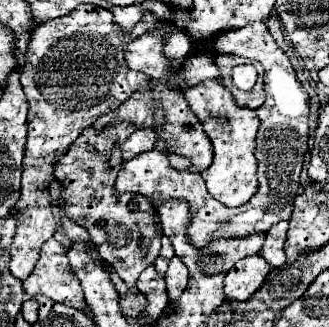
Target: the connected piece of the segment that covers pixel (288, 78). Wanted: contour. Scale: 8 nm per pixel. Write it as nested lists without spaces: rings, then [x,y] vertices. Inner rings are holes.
[[[250,22],[242,28],[226,30],[216,38],[214,44],[216,52],[220,54],[234,54],[234,56],[248,56],[258,60],[266,68],[266,104],[256,110],[260,118],[258,130],[258,182],[260,188],[250,202],[240,208],[226,208],[214,200],[200,174],[192,174],[186,170],[176,170],[170,166],[168,156],[160,150],[150,150],[124,162],[114,192],[116,194],[142,194],[150,200],[152,210],[158,210],[166,200],[186,200],[190,204],[190,226],[186,230],[188,242],[194,248],[204,248],[212,240],[230,240],[230,238],[246,238],[258,232],[268,232],[274,224],[288,220],[292,214],[292,202],[300,188],[300,170],[304,164],[304,156],[308,150],[308,112],[310,112],[310,98],[308,92],[302,88],[296,72],[288,60],[288,56],[278,48],[272,40],[264,22]]]

